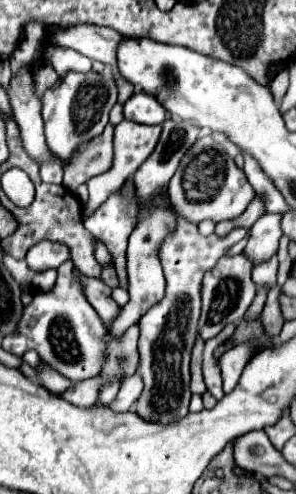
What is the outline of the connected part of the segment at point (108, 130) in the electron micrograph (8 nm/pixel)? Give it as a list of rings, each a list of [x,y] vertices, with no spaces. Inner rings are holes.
[[[107,124],[105,130],[103,130],[103,134],[95,136],[95,138],[93,138],[91,142],[87,142],[87,144],[81,144],[81,146],[77,148],[75,156],[73,156],[69,162],[63,160],[63,172],[65,172],[63,184],[65,184],[65,188],[75,190],[79,184],[85,184],[89,178],[107,172],[111,166],[113,166],[113,126]]]

